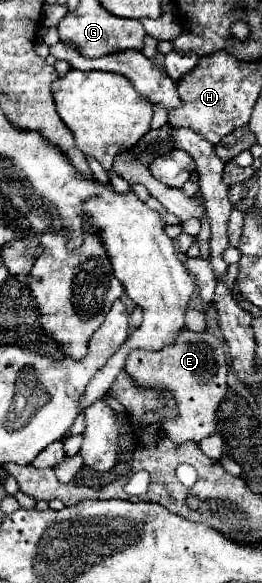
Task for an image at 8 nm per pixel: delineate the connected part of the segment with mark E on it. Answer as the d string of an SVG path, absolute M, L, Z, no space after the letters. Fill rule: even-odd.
M182 330L174 346L166 346L160 352L130 352L126 358L126 372L142 386L168 388L176 396L178 416L164 422L166 436L176 444L200 442L216 432L218 406L228 392L228 364L220 340L210 332Z

